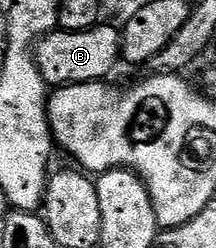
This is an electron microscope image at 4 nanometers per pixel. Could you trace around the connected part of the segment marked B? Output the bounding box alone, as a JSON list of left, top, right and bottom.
[36,25,120,88]

